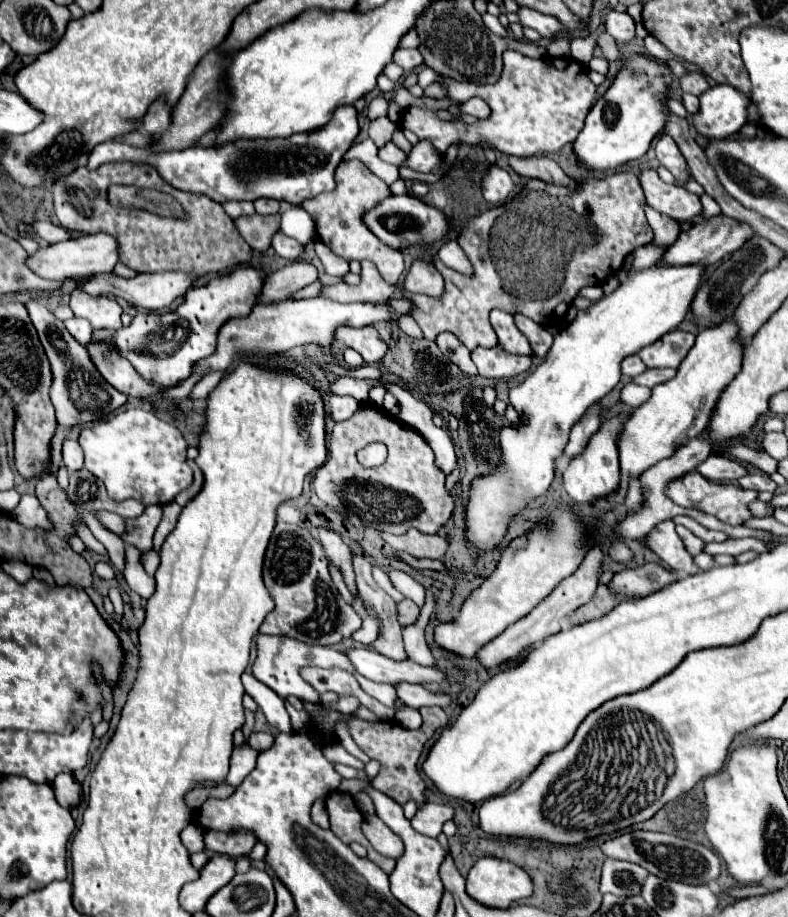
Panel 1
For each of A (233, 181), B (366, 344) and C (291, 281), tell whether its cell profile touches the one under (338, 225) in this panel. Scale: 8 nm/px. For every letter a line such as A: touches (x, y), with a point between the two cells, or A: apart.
A: touches (325, 191)
B: apart
C: apart

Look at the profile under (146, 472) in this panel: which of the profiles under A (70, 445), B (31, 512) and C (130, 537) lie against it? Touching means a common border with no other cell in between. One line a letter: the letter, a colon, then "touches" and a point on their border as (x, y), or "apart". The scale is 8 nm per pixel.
A: touches (82, 450)
B: apart
C: touches (154, 504)

